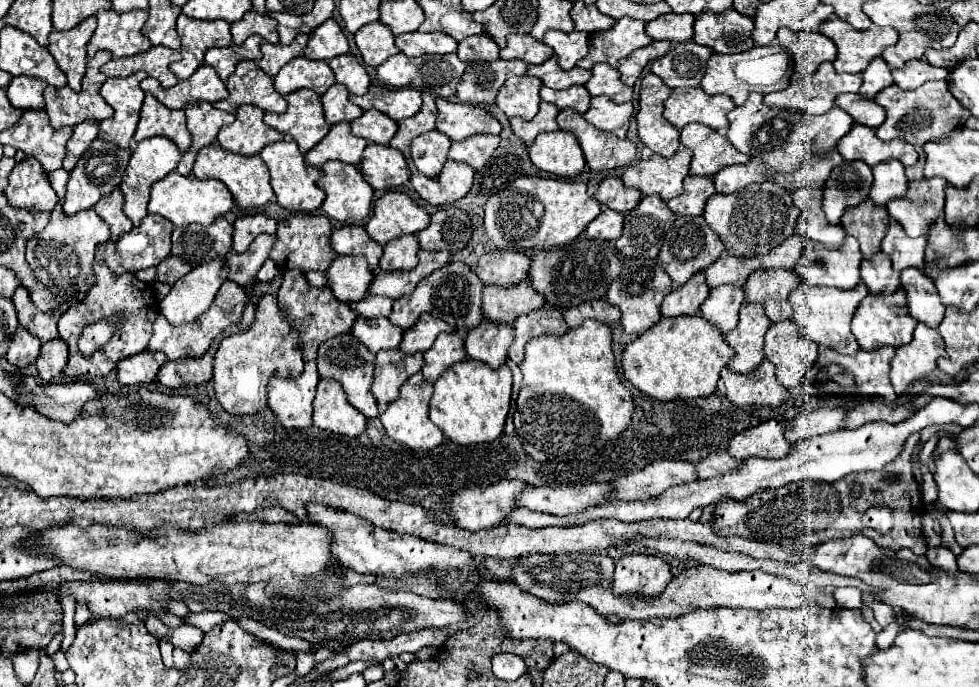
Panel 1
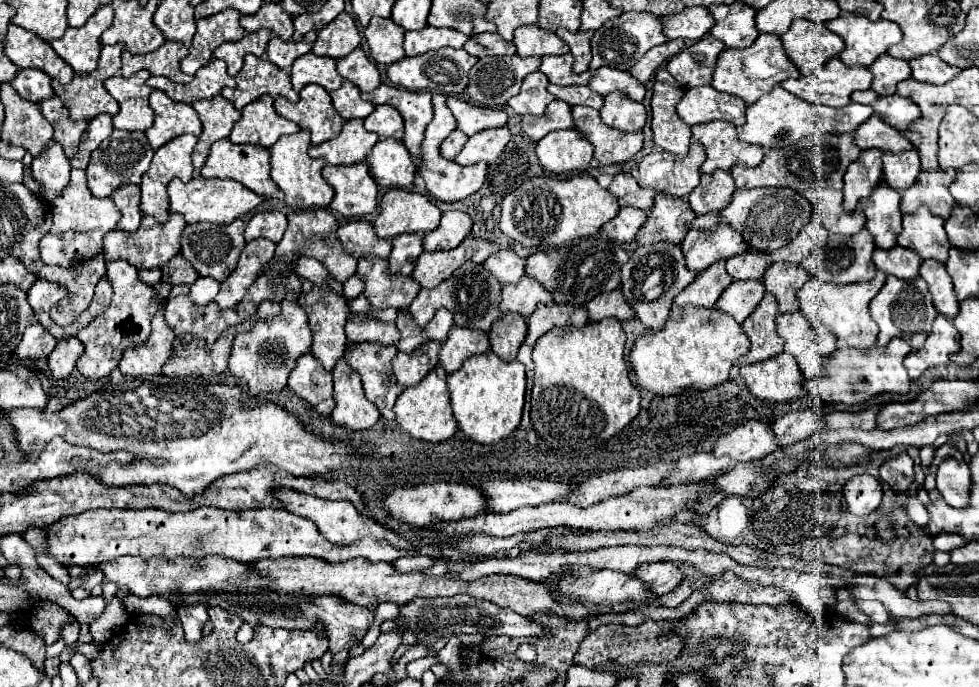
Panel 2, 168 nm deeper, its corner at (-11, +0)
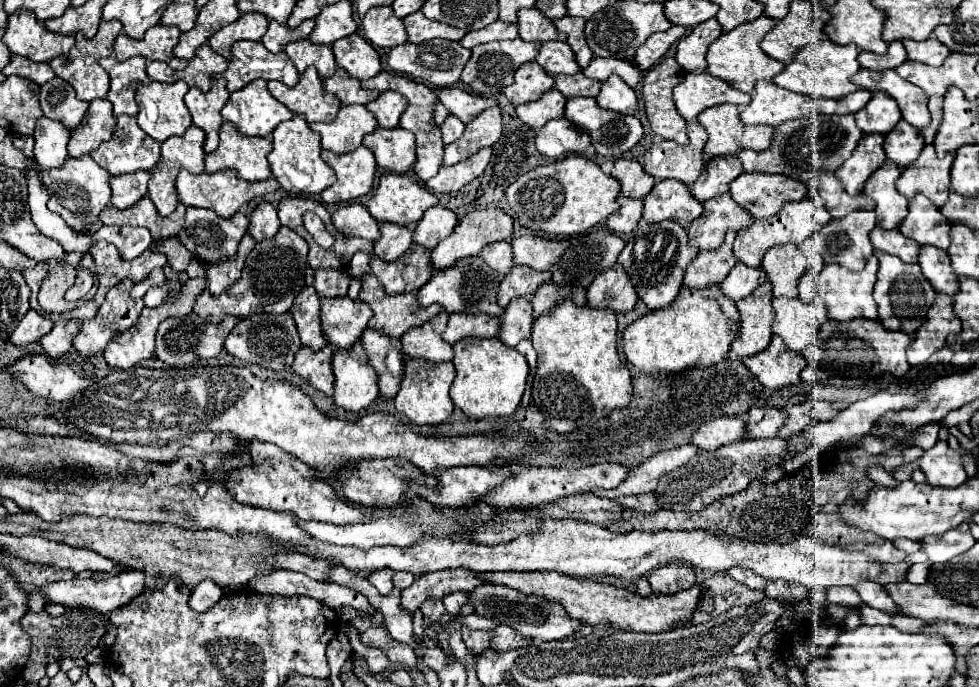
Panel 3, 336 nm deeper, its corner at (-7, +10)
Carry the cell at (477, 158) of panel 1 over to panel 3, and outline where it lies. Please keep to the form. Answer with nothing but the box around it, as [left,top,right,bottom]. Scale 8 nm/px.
[441,106,503,166]

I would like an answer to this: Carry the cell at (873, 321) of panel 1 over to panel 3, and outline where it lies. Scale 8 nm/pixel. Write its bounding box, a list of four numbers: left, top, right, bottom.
[873,252,935,334]

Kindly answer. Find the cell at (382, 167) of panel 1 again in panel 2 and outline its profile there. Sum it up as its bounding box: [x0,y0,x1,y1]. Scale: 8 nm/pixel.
[367,140,417,188]

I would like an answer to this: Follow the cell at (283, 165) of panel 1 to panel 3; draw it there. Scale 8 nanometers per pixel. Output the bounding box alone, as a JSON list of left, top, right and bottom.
[267,114,335,194]

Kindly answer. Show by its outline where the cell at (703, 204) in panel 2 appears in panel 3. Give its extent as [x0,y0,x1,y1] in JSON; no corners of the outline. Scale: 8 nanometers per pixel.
[691,156,743,202]

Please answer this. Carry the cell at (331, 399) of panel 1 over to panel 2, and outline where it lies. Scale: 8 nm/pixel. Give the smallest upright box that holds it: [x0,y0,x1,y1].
[331,360,379,430]

